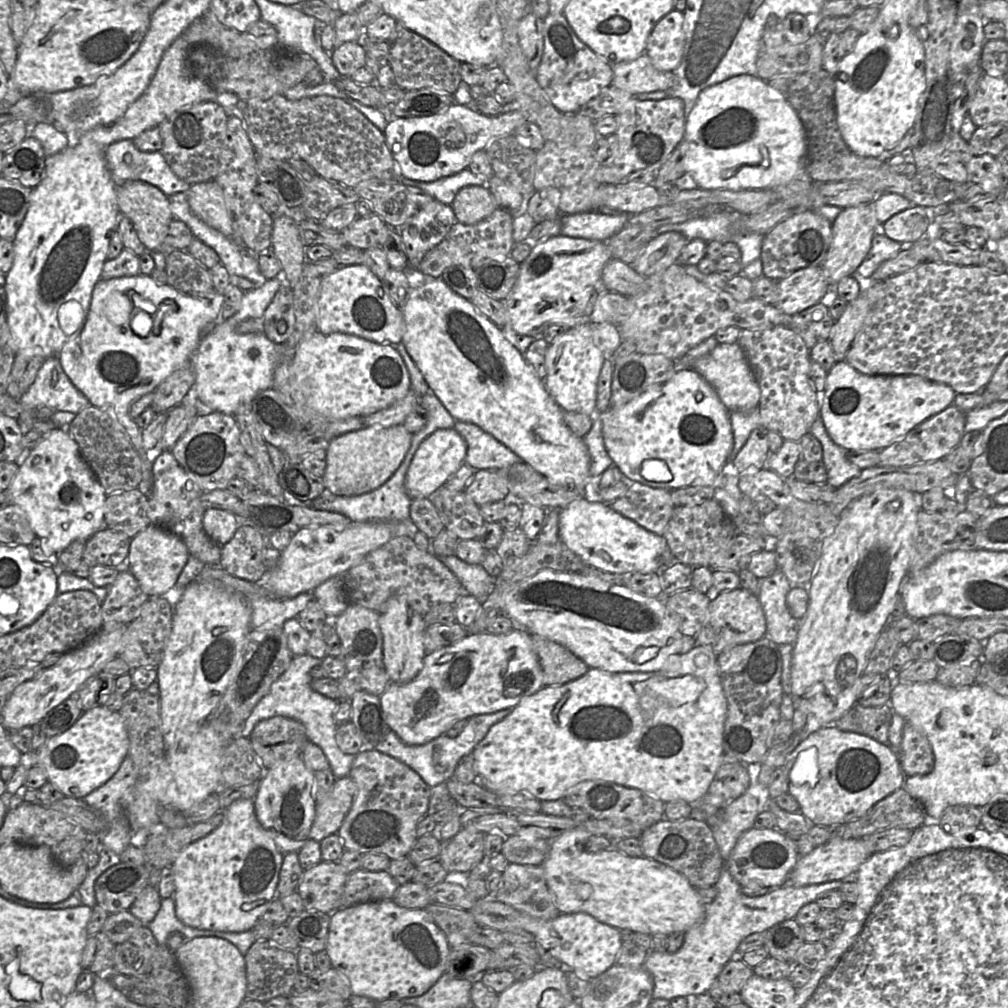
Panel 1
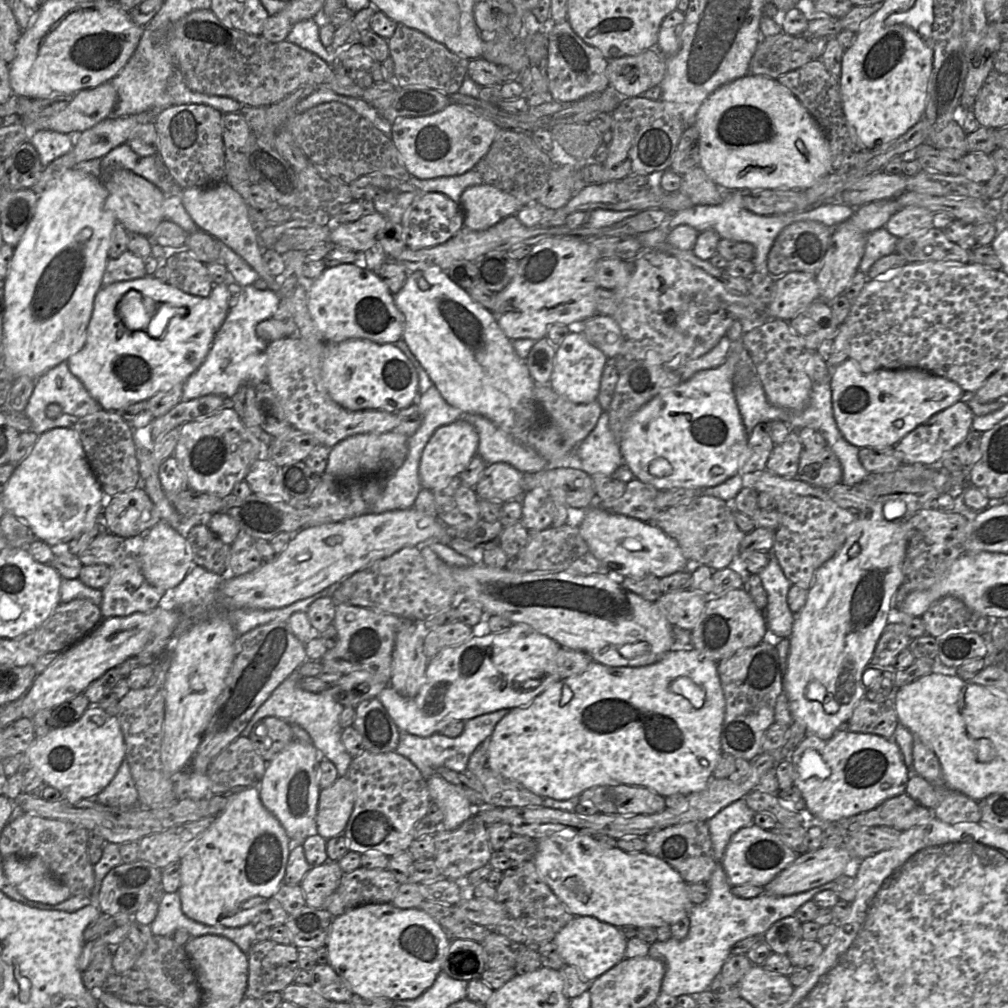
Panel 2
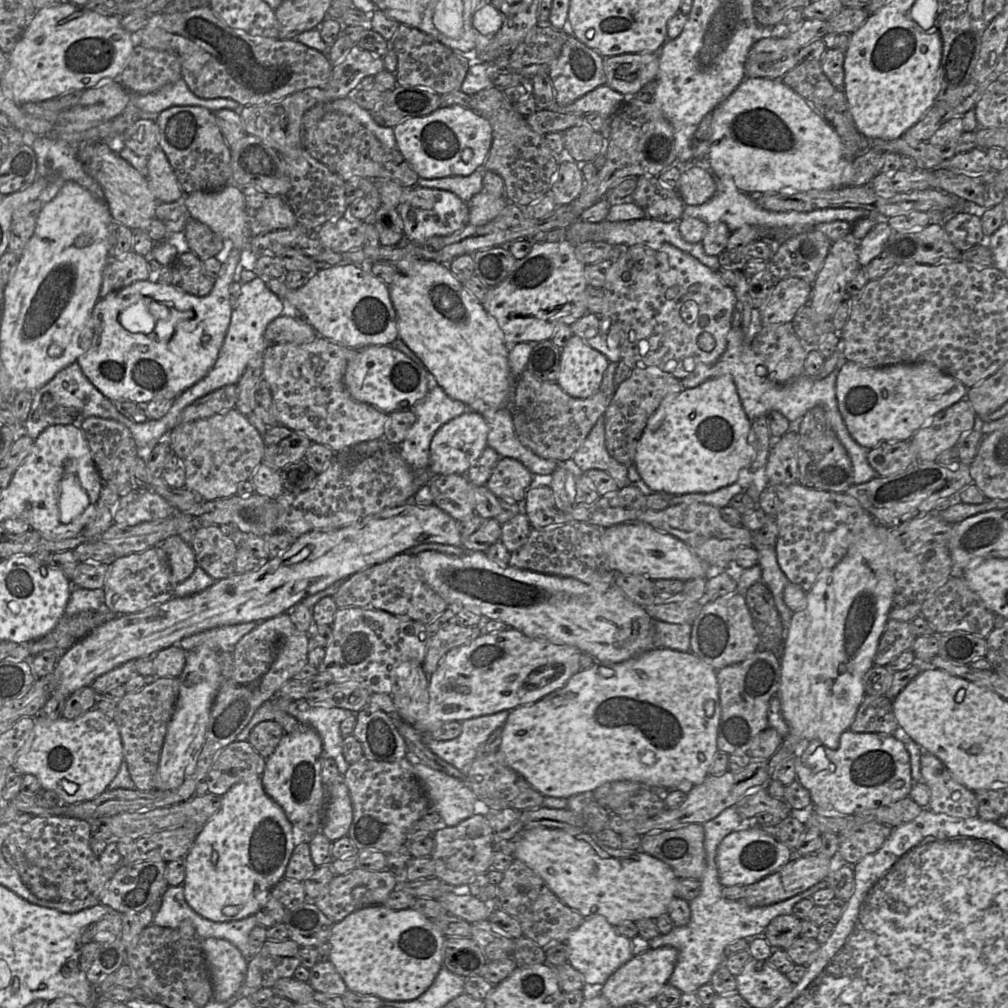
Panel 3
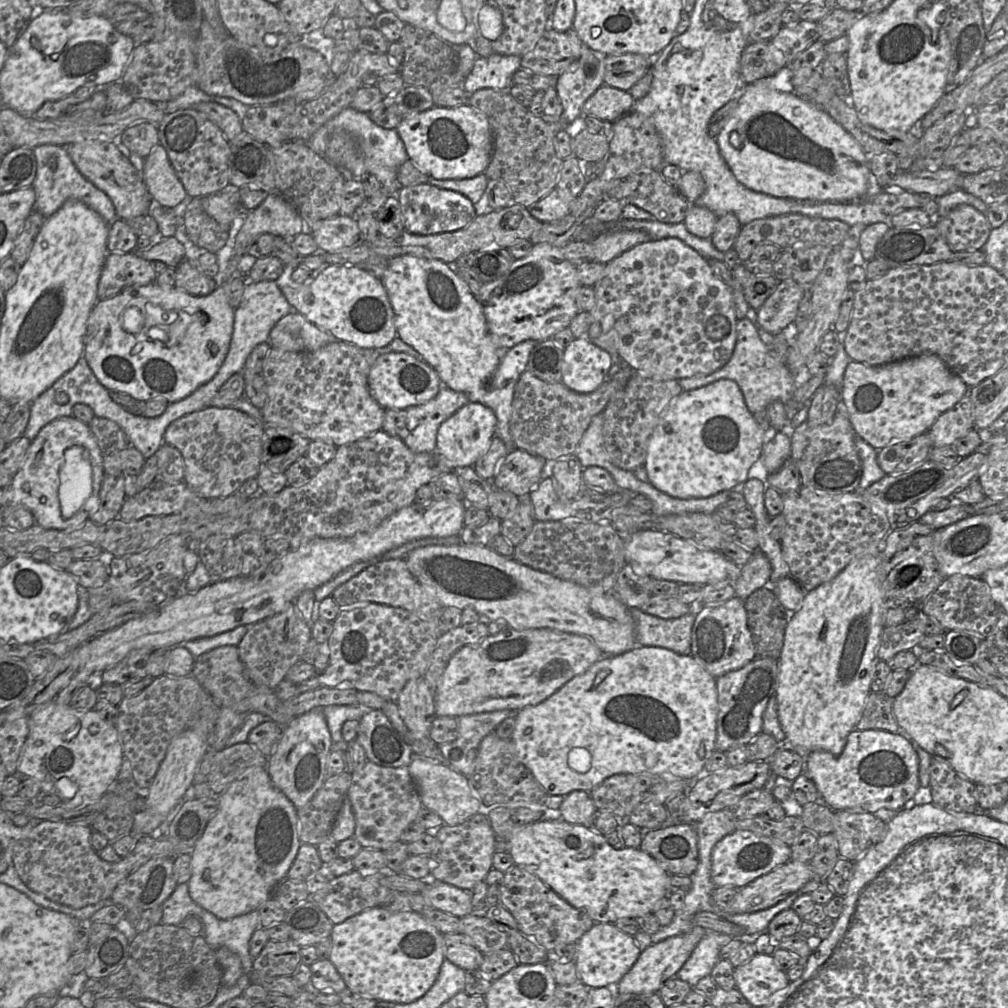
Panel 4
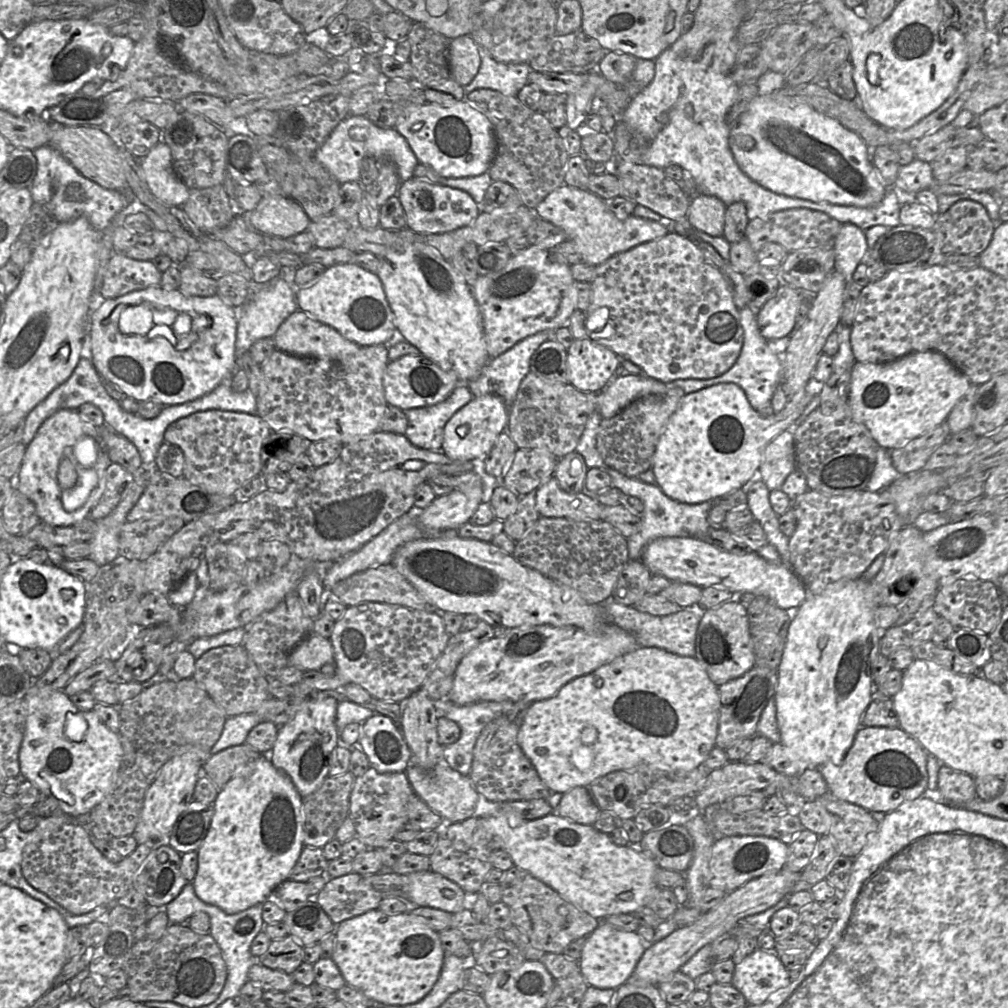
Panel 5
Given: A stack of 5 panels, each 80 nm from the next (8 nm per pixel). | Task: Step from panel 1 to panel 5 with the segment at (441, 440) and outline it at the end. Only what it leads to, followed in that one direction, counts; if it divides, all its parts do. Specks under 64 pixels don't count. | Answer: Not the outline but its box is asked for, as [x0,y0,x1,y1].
[441,394,509,461]

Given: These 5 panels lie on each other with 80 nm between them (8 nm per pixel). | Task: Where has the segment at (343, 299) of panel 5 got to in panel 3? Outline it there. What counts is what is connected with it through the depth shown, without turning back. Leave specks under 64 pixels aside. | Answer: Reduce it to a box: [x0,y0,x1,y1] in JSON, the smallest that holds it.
[266,261,398,350]

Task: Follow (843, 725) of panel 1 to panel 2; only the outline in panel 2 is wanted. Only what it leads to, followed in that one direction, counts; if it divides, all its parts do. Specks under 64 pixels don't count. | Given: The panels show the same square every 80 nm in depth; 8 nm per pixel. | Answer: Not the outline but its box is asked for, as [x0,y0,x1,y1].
[843,696,898,739]

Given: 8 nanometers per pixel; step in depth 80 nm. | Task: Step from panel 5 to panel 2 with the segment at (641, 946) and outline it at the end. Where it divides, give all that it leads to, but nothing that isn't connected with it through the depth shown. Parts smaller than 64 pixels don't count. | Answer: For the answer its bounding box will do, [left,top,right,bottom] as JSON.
[553,916,627,981]

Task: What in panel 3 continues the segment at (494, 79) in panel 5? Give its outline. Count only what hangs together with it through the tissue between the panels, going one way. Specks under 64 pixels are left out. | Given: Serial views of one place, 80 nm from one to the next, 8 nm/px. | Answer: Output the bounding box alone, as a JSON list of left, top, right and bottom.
[460,54,510,96]

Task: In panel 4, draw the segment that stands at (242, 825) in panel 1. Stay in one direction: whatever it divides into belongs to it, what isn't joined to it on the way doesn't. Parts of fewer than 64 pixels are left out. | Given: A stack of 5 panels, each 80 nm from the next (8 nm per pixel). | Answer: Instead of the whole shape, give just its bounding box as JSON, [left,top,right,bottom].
[187,767,301,919]

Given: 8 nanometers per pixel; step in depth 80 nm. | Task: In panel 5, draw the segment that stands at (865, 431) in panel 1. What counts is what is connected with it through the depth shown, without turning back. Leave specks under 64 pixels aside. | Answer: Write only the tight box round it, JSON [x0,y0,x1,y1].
[848,351,972,451]

